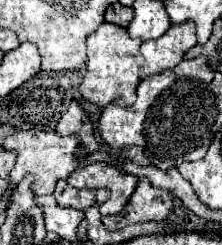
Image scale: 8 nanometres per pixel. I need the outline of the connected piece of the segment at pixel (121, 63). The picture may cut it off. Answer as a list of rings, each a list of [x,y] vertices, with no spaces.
[[[102,23],[92,35],[88,35],[88,73],[80,83],[82,99],[104,107],[108,103],[116,103],[120,107],[130,107],[136,99],[136,85],[140,83],[140,39],[130,39],[126,29],[114,27],[112,23]]]

